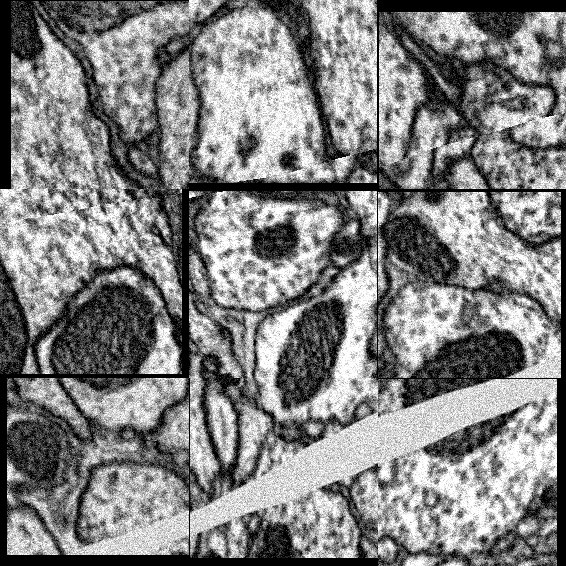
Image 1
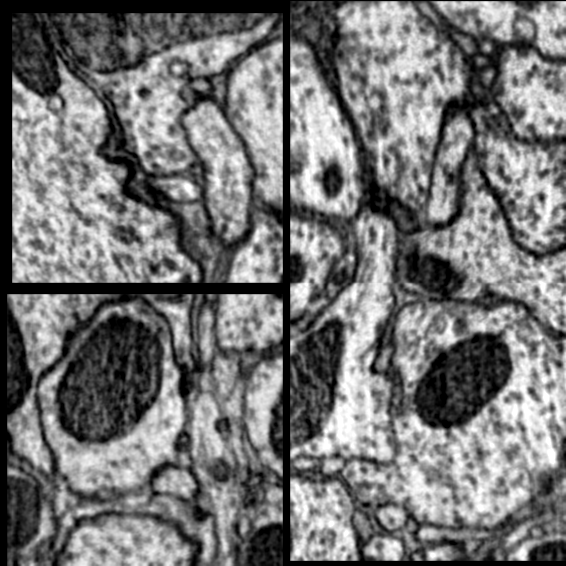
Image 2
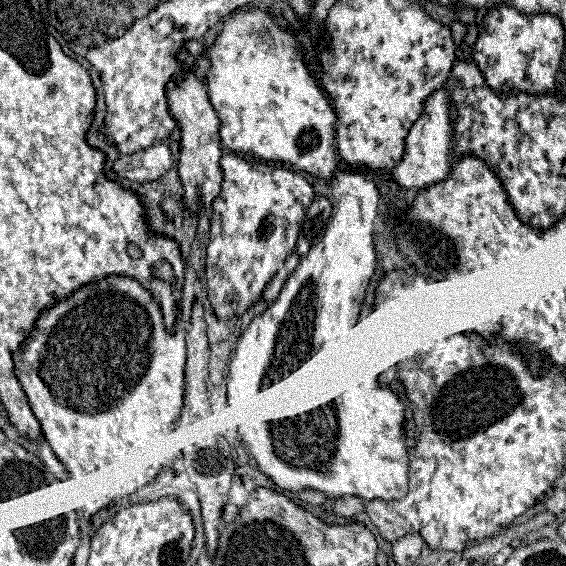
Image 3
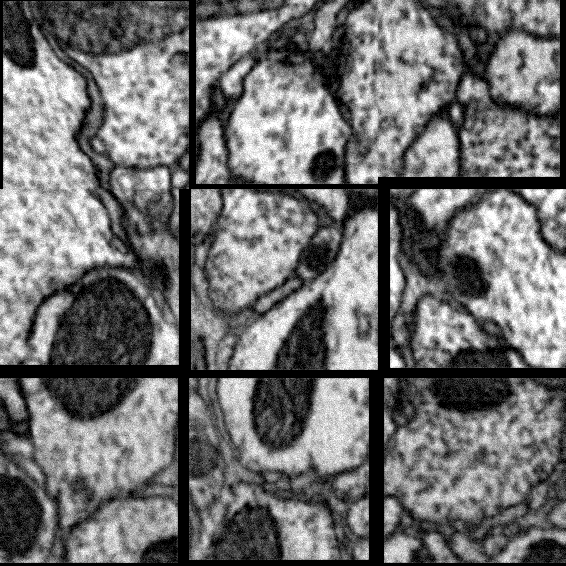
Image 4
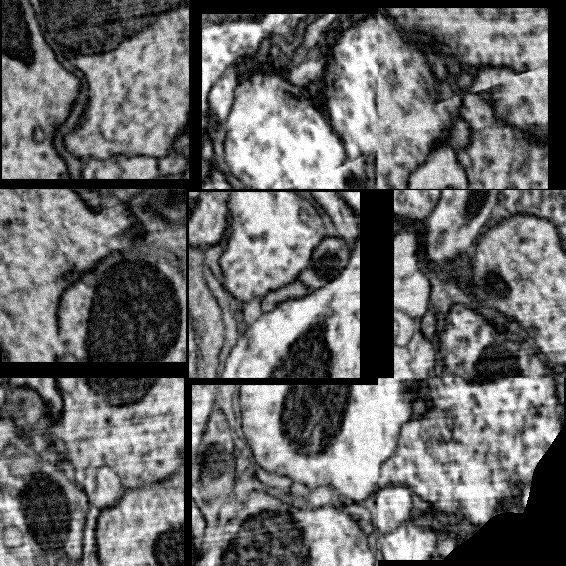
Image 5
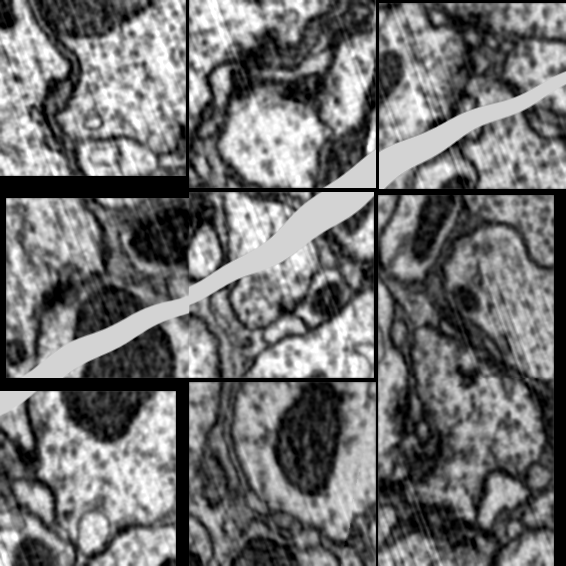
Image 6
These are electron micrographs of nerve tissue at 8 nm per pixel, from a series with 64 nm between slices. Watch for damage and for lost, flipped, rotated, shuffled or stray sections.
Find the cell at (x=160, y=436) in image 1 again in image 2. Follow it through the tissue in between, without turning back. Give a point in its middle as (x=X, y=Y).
(x=178, y=481)

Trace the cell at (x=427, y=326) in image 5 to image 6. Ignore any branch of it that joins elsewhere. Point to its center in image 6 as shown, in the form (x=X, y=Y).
(x=399, y=332)

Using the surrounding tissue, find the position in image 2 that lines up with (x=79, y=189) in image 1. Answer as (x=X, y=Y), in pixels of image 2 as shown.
(x=123, y=223)

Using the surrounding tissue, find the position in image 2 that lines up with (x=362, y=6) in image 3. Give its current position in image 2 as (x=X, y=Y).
(x=376, y=11)

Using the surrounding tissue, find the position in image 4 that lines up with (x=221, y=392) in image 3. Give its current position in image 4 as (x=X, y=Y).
(x=215, y=388)

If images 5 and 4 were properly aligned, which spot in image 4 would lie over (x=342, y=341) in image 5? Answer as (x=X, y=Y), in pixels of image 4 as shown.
(x=336, y=338)

